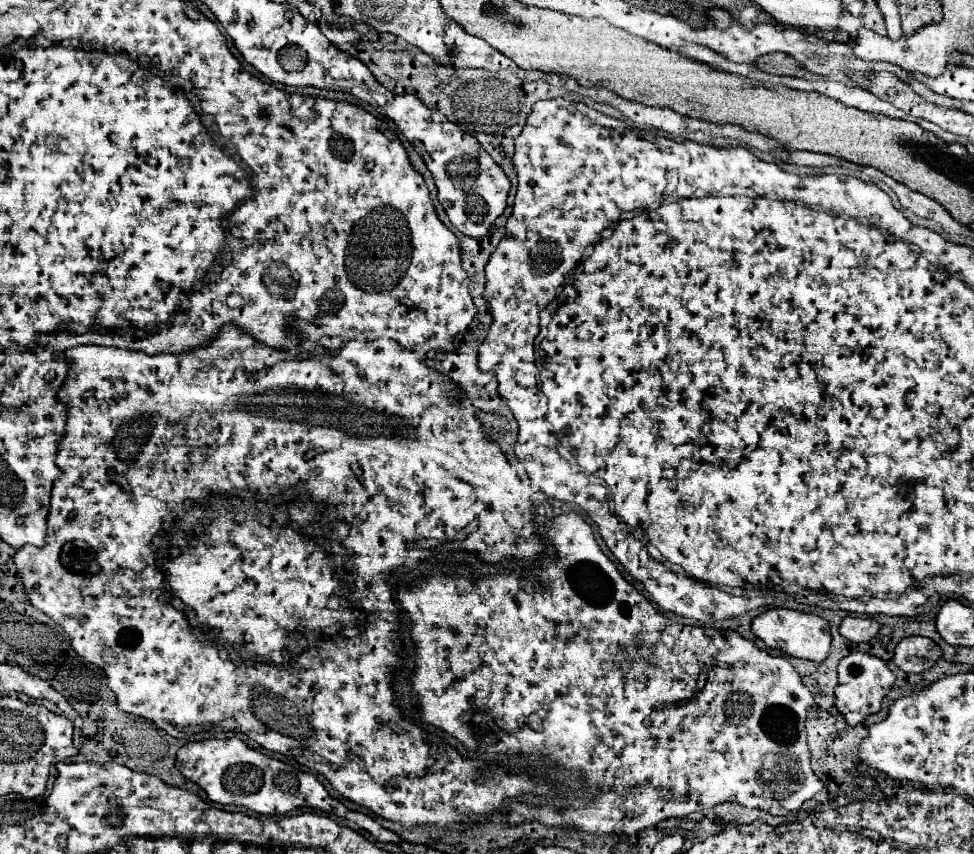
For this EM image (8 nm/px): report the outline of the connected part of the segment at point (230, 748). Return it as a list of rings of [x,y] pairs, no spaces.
[[[240,738],[188,742],[178,750],[176,766],[184,778],[196,782],[216,804],[244,806],[258,814],[286,814],[294,808],[314,808],[322,812],[332,810],[332,796],[314,774],[270,758],[250,748]]]

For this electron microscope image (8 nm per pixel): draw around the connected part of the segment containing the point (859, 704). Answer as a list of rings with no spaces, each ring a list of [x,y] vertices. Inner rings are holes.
[[[852,652],[838,664],[838,686],[834,688],[836,694],[836,708],[846,718],[850,726],[860,724],[866,716],[876,714],[880,710],[882,698],[894,684],[894,674],[888,670],[886,662],[870,656],[866,652]]]

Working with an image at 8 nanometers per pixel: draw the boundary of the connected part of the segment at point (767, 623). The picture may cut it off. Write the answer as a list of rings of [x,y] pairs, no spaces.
[[[770,608],[752,620],[752,632],[770,648],[778,646],[778,640],[784,642],[784,652],[788,656],[806,658],[822,662],[830,650],[830,628],[824,618],[810,612],[788,610],[788,608]]]

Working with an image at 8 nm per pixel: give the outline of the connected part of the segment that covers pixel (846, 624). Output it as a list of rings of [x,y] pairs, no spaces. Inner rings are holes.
[[[846,616],[840,624],[840,634],[852,642],[868,642],[878,634],[878,628],[876,620]]]

